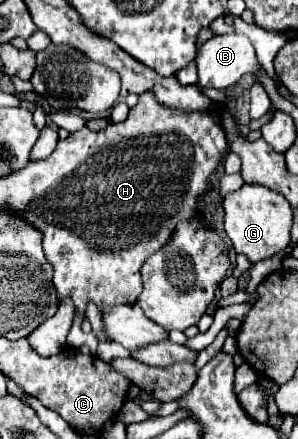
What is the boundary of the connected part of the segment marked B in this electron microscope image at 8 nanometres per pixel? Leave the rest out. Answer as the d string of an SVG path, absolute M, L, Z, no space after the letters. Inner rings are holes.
M224 34L224 36L214 36L206 40L196 54L196 68L198 68L198 86L200 88L230 88L234 86L246 72L256 72L260 66L254 48L246 36L238 34Z

